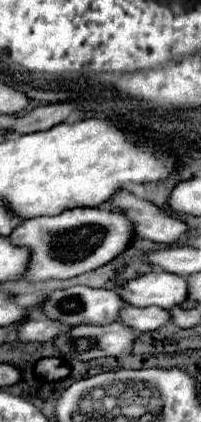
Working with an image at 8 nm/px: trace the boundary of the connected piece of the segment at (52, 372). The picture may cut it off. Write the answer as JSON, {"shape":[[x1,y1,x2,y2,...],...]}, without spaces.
{"shape":[[59,357,41,359,35,365,35,373,37,373,37,377,41,377,45,381,61,381,71,373,71,365]]}

